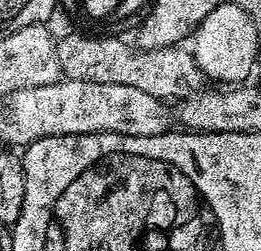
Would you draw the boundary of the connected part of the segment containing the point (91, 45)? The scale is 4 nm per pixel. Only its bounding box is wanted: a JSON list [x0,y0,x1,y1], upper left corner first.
[56,34,204,100]

